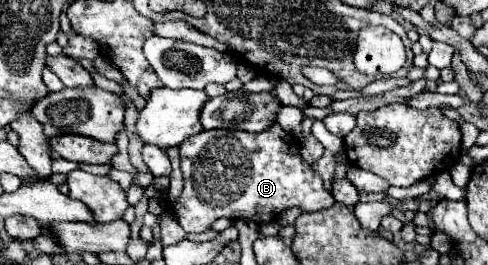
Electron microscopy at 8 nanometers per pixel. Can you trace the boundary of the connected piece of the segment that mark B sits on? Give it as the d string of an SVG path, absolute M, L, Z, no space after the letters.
M277 122L259 132L241 132L241 130L203 130L195 134L195 138L187 138L187 142L179 144L181 150L181 168L183 168L183 190L175 200L175 218L183 226L185 232L201 234L213 226L219 218L247 218L257 224L277 220L287 208L301 208L305 212L319 212L331 208L335 198L329 190L325 190L319 174L307 166L297 152L297 138L285 132Z

